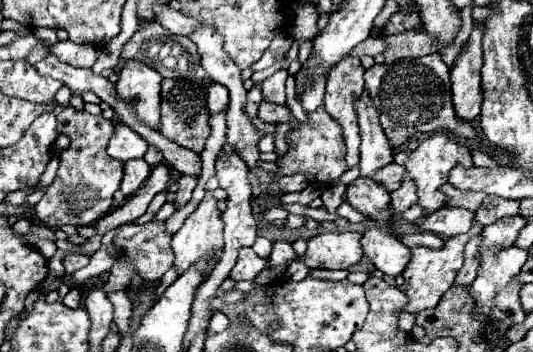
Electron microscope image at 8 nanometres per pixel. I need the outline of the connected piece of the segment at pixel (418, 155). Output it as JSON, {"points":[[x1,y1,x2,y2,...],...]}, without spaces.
{"points":[[440,132,440,134,430,134,428,138,424,138,424,140,418,144,416,150,412,150,412,152,408,154,408,160,404,162,404,166,406,166,408,174,410,174,410,178,416,182,418,206,424,208,424,216,422,216,420,220,414,220,416,226,420,226,420,222,422,222,428,214,432,214,432,212,436,212,436,210,440,210,440,208,444,208,444,206,448,204,448,198,446,198,446,194,440,192,440,186,448,182,450,170,452,170,454,166,458,166,458,164,460,164,462,168,472,166,472,154,470,154,470,150,468,150,466,146,462,146,462,144,458,144,458,142,454,142,454,140,450,140,448,134,444,134,444,132]]}

